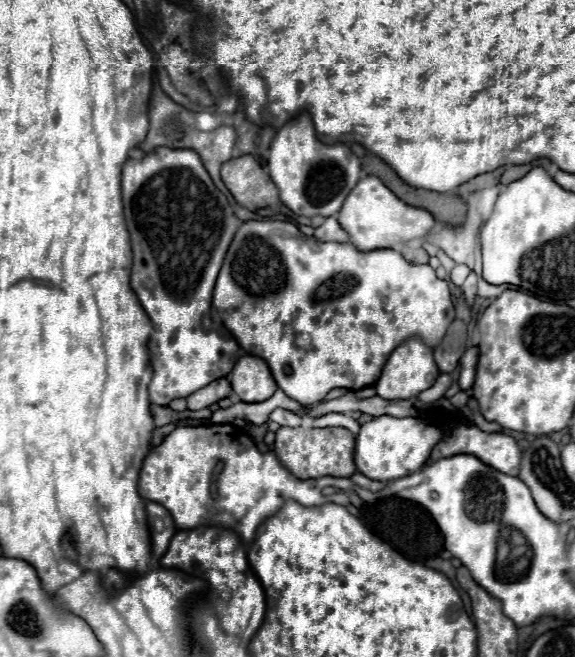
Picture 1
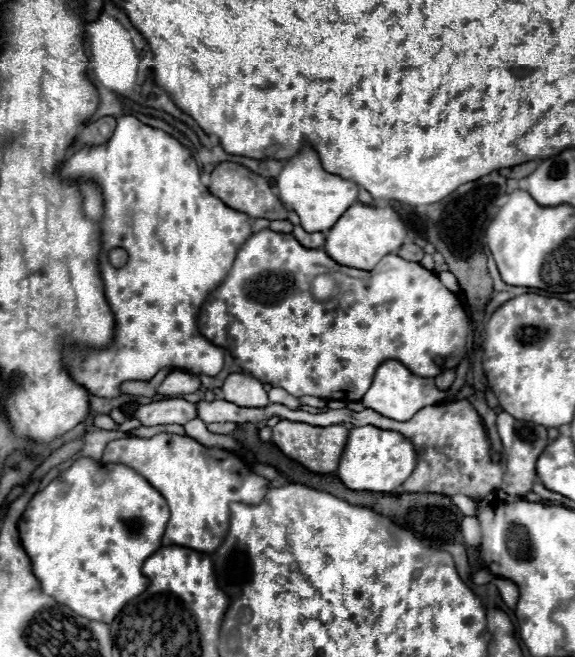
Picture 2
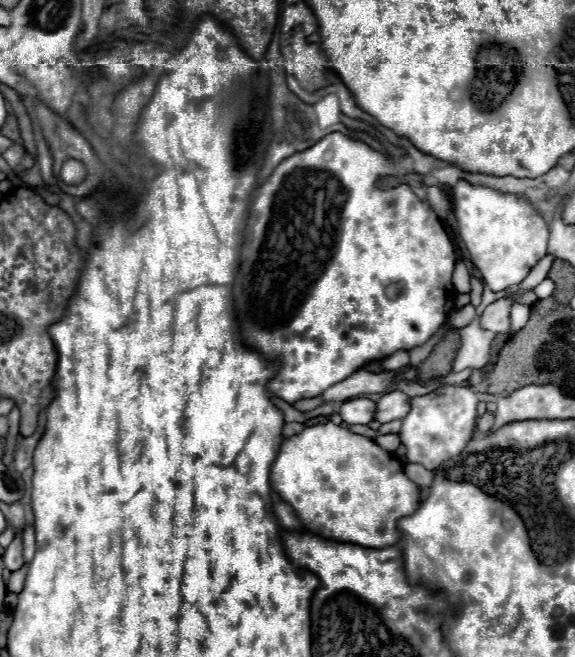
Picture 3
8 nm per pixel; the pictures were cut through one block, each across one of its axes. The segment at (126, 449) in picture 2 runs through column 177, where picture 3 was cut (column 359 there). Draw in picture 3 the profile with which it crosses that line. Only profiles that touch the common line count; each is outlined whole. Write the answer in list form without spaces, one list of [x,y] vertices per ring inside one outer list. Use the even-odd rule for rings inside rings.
[[[332,422],[324,426],[310,426],[298,436],[286,438],[276,460],[272,462],[270,484],[282,496],[282,500],[296,510],[302,524],[312,534],[368,548],[386,548],[396,544],[402,536],[398,530],[398,520],[414,514],[420,506],[418,486],[408,480],[402,464],[390,452],[382,450],[374,440],[352,434],[350,430]]]

